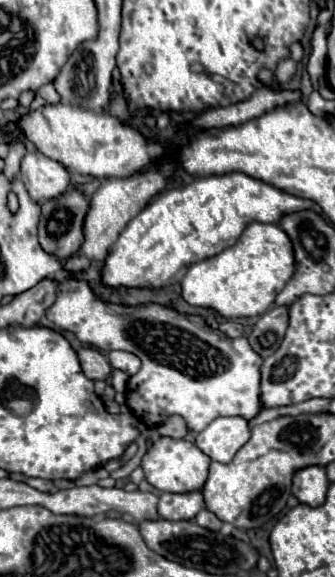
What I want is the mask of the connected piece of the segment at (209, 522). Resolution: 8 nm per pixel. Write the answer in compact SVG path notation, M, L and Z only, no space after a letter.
M206 507L198 513L196 523L198 523L198 525L202 525L202 527L206 527L206 529L210 529L210 531L218 531L218 529L220 529L220 525L222 525L222 521L220 521L212 511L208 511Z

